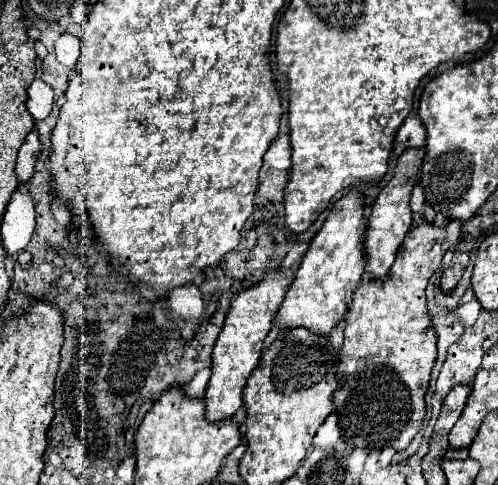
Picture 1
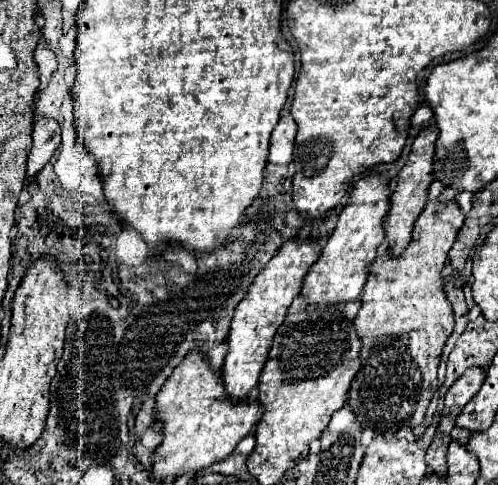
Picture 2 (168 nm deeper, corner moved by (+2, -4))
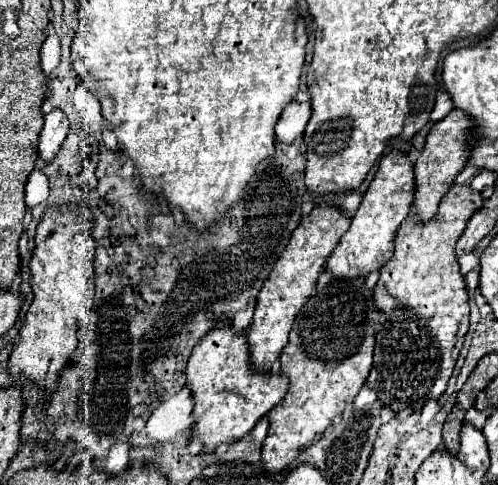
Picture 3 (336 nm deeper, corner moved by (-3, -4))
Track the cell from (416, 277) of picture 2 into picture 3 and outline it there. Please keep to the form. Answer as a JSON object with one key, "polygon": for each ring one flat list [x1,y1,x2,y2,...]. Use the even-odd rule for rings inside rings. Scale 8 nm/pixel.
{"polygon":[[452,184,446,196,442,198,442,204,438,204,438,212,426,224,422,224,412,214,402,222,394,238,394,254,380,270,380,280,374,288,374,306,386,316,386,324,378,334,378,342,374,348,374,366,368,374,366,386,376,390,378,400,384,406,388,406,394,414,412,414,420,410,426,404,426,400,440,398,446,390,448,378,454,370,458,352,468,332,470,314,464,276,460,274,460,266,454,256,454,246,462,236,470,216,478,208,482,208,482,198,476,190,470,190,466,184]]}

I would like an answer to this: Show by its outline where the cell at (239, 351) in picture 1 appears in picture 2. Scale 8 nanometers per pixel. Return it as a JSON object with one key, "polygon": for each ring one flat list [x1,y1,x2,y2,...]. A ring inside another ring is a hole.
{"polygon":[[311,238,287,240,279,248,279,252,273,256,273,260,269,260,269,264,263,268,263,272,257,274,257,278,253,280,245,298,237,304,235,316,231,322,231,330,229,330,229,338,227,338,229,352,225,356,223,368,221,368,223,382,225,382,225,388,231,398,245,400,247,394,257,386,261,368,265,366,269,348,273,346,273,336,275,336,277,328,283,324,293,298,299,296,303,278,305,278,307,270,311,268,311,264,319,258,319,254,321,254,321,248]]}

